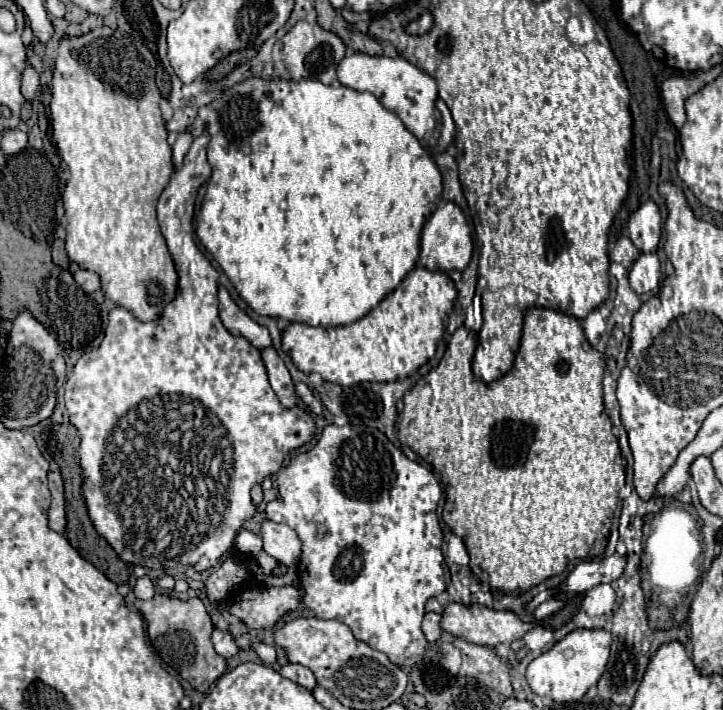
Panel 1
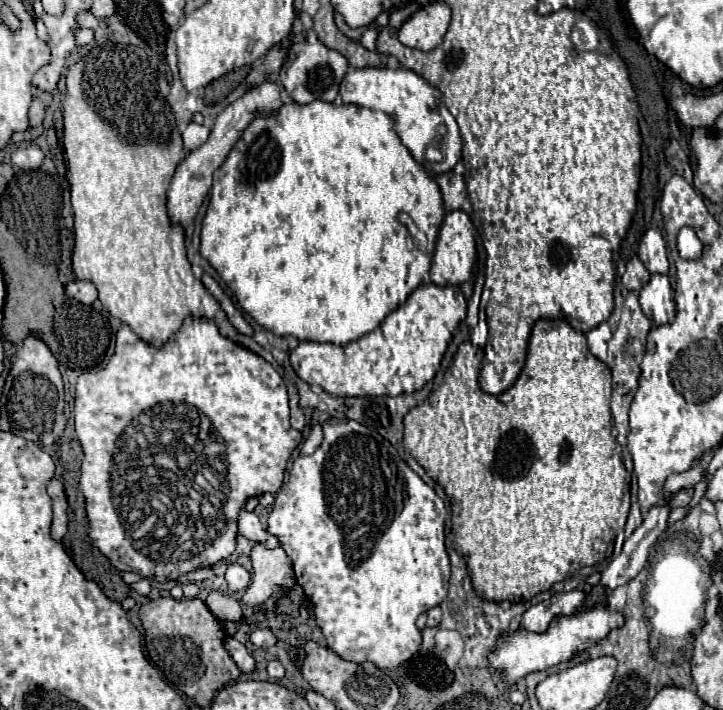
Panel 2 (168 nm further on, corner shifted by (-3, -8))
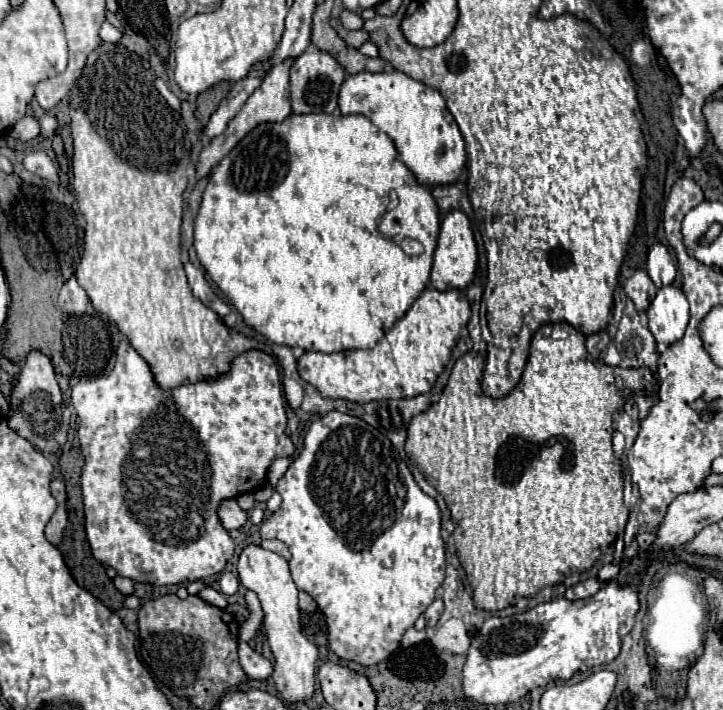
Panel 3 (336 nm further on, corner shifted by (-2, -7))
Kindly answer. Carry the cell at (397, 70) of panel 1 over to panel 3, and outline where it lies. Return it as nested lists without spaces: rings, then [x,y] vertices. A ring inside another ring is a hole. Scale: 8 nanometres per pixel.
[[[359,72],[347,76],[339,92],[339,110],[343,116],[363,114],[381,132],[385,132],[397,150],[397,158],[415,174],[421,186],[453,184],[465,168],[467,156],[463,148],[463,136],[455,118],[445,106],[443,96],[413,80],[403,72]]]

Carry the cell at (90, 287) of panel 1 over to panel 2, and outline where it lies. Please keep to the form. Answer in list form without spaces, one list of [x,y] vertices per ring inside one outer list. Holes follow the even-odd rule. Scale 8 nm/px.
[[[72,281],[66,285],[66,293],[84,305],[92,305],[98,297],[98,291],[90,281]]]

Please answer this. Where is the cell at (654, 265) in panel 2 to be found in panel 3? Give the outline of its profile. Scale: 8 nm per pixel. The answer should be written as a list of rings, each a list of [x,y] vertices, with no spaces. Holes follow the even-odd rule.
[[[655,244],[649,250],[647,274],[649,274],[649,278],[653,280],[653,284],[657,288],[663,288],[663,284],[673,284],[677,268],[673,264],[673,258],[671,258],[669,250],[663,244]]]

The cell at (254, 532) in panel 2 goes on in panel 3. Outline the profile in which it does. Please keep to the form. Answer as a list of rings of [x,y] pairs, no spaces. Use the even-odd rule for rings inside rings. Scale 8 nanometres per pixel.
[[[231,498],[229,502],[223,500],[223,504],[219,504],[219,520],[221,520],[225,530],[237,530],[237,528],[241,528],[247,522],[247,514]]]

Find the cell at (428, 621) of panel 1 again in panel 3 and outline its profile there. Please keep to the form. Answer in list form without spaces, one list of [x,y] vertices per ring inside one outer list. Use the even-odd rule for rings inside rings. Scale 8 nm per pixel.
[[[435,598],[435,600],[427,606],[427,610],[425,610],[427,626],[435,626],[437,620],[439,620],[439,616],[441,616],[441,612],[443,612],[443,600],[441,600],[441,598]]]

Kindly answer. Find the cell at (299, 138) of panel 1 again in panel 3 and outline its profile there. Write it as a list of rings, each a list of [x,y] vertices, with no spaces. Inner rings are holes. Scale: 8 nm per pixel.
[[[291,114],[283,122],[277,124],[261,124],[253,128],[213,170],[209,176],[209,184],[203,192],[203,200],[199,206],[199,214],[195,220],[195,250],[201,266],[209,274],[209,278],[219,286],[219,290],[227,296],[227,300],[237,308],[243,316],[243,322],[257,330],[259,334],[267,336],[275,344],[285,344],[291,348],[301,350],[315,350],[315,352],[343,352],[353,348],[373,348],[385,332],[411,308],[415,298],[425,290],[429,282],[433,252],[437,246],[439,234],[439,210],[431,196],[431,192],[421,186],[411,170],[397,158],[395,146],[391,138],[377,130],[377,126],[359,114],[353,116],[331,116],[331,114]],[[397,192],[399,206],[397,206],[397,222],[399,222],[399,236],[415,238],[423,244],[425,252],[421,256],[407,256],[395,238],[385,238],[379,232],[379,218],[387,212],[389,194]]]

